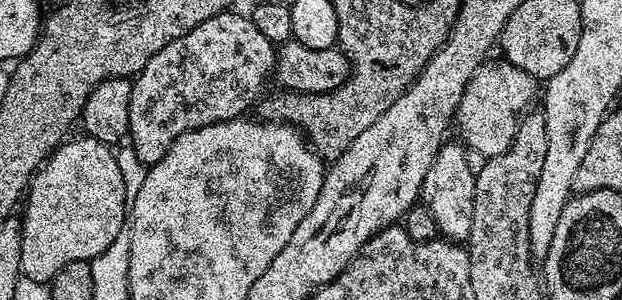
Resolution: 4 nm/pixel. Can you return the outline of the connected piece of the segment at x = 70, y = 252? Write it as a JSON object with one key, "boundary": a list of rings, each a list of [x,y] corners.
{"boundary":[[[80,134],[77,140],[72,139],[65,139],[64,143],[40,165],[35,176],[32,177],[32,183],[26,189],[26,199],[22,204],[24,216],[22,215],[22,219],[20,220],[20,233],[22,234],[20,270],[23,276],[30,278],[34,282],[48,284],[54,278],[54,274],[58,274],[58,270],[62,270],[62,266],[66,266],[66,262],[78,262],[79,260],[91,262],[95,256],[102,254],[102,250],[106,250],[106,246],[110,246],[110,242],[121,239],[122,233],[126,228],[126,205],[129,203],[130,198],[126,194],[126,186],[122,182],[122,170],[118,170],[115,151],[109,145],[98,142],[87,134]]]}

